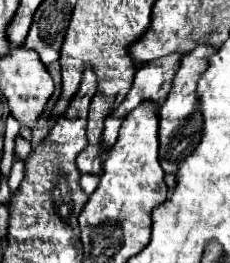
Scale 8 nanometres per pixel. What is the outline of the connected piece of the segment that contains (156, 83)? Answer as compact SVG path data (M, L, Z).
M166 55L162 59L154 59L150 63L142 63L142 67L138 67L134 83L126 95L126 99L122 101L122 105L110 113L106 117L106 127L104 127L104 147L110 149L116 143L118 137L118 129L124 121L124 117L144 99L150 99L158 105L162 105L166 101L166 95L170 93L172 87L172 79L178 71L178 63L182 61L182 55Z

